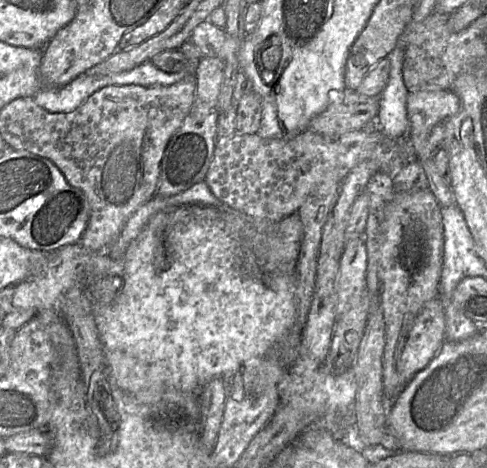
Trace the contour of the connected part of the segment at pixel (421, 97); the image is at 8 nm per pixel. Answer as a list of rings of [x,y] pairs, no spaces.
[[[451,89],[435,91],[409,92],[407,97],[407,114],[409,119],[409,138],[416,152],[416,159],[423,166],[429,181],[429,189],[437,199],[441,207],[455,204],[453,192],[448,180],[440,175],[435,161],[434,153],[429,149],[427,139],[434,126],[443,124],[451,116],[457,114],[461,109],[461,99]]]

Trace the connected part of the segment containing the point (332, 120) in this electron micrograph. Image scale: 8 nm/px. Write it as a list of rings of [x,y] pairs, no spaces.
[[[344,91],[310,121],[307,130],[327,137],[359,131],[377,119],[379,107],[380,95],[366,96],[357,91]]]

